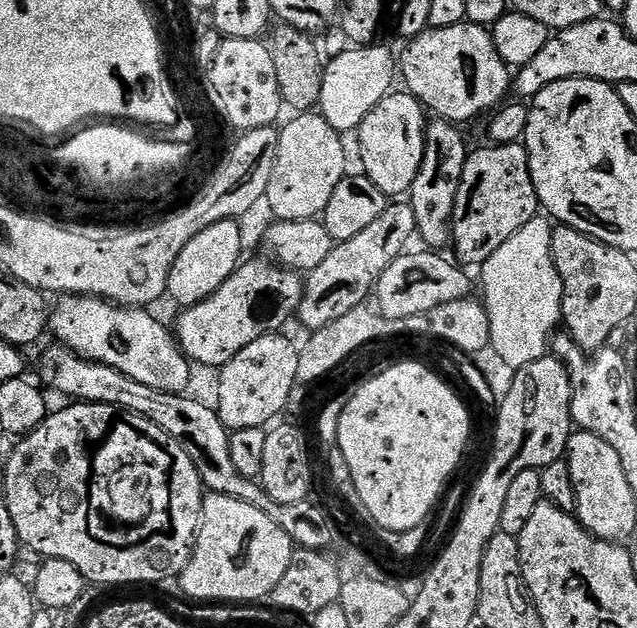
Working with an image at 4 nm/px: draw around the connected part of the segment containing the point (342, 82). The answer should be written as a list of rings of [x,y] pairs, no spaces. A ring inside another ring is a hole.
[[[379,45],[352,47],[327,62],[324,70],[322,95],[319,110],[334,129],[346,135],[348,131],[359,130],[370,113],[387,97],[393,88],[394,61],[391,53]]]

